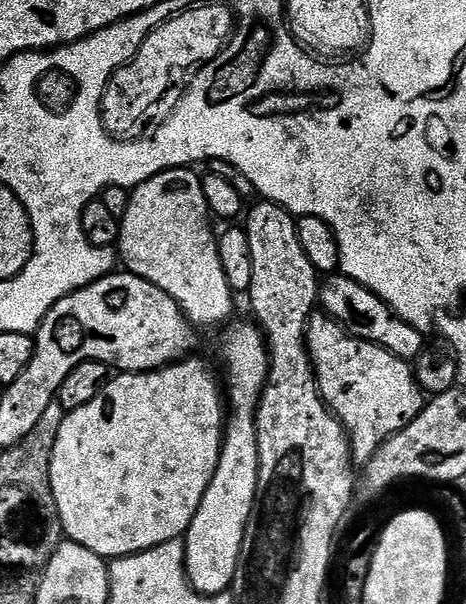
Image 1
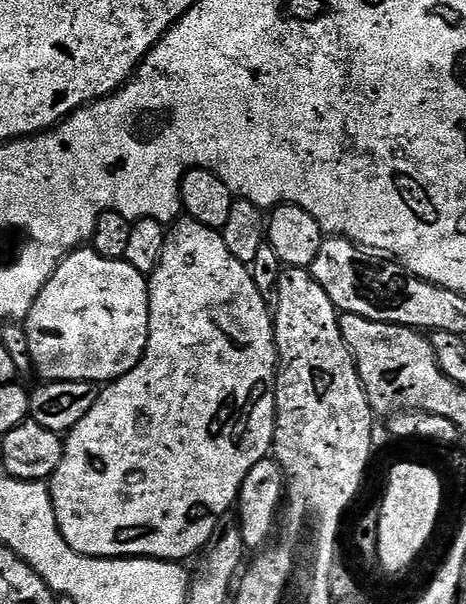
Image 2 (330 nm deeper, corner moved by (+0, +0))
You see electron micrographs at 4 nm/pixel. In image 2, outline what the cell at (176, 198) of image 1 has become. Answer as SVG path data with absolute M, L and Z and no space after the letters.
M191 218L181 219L168 232L162 258L148 280L148 301L150 330L143 358L134 370L101 387L94 406L90 406L90 414L86 414L86 418L82 418L82 422L63 437L62 462L52 475L50 491L58 530L62 530L62 538L66 538L68 545L78 550L78 554L184 562L187 556L203 553L220 519L229 515L239 501L246 474L250 474L250 470L254 470L254 466L271 453L276 429L276 330L269 301L256 287L249 265L238 262L238 258L226 250L224 237L217 229L202 226Z

